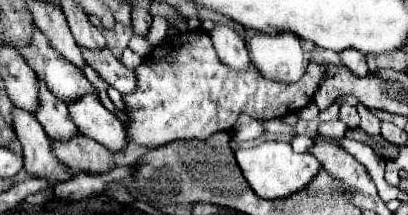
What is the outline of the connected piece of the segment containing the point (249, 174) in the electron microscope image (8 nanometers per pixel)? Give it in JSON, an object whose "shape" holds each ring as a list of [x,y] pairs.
{"shape":[[[266,141],[252,149],[238,149],[236,161],[242,169],[242,175],[254,189],[254,193],[260,195],[262,199],[288,197],[294,191],[304,189],[306,183],[310,183],[312,177],[320,171],[320,163],[318,159],[314,159],[314,155],[298,155],[294,153],[290,143],[282,143],[282,141]]]}

